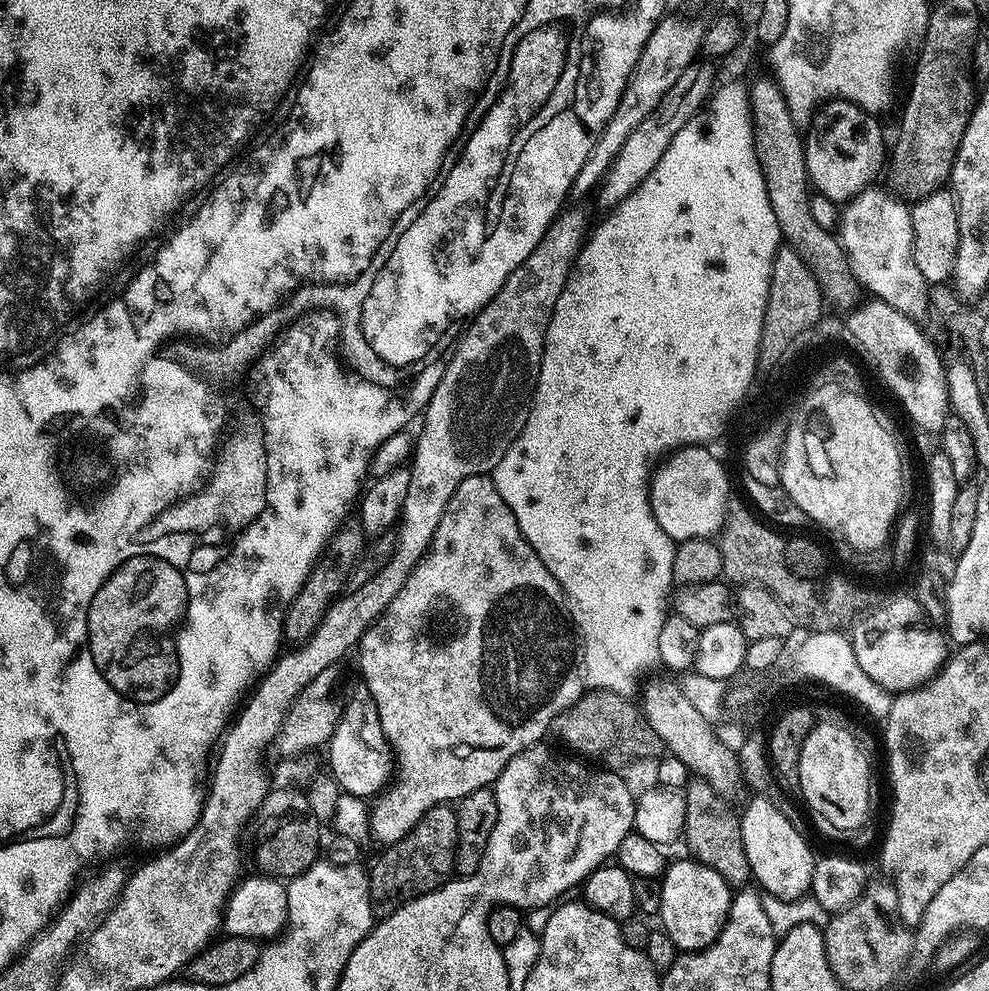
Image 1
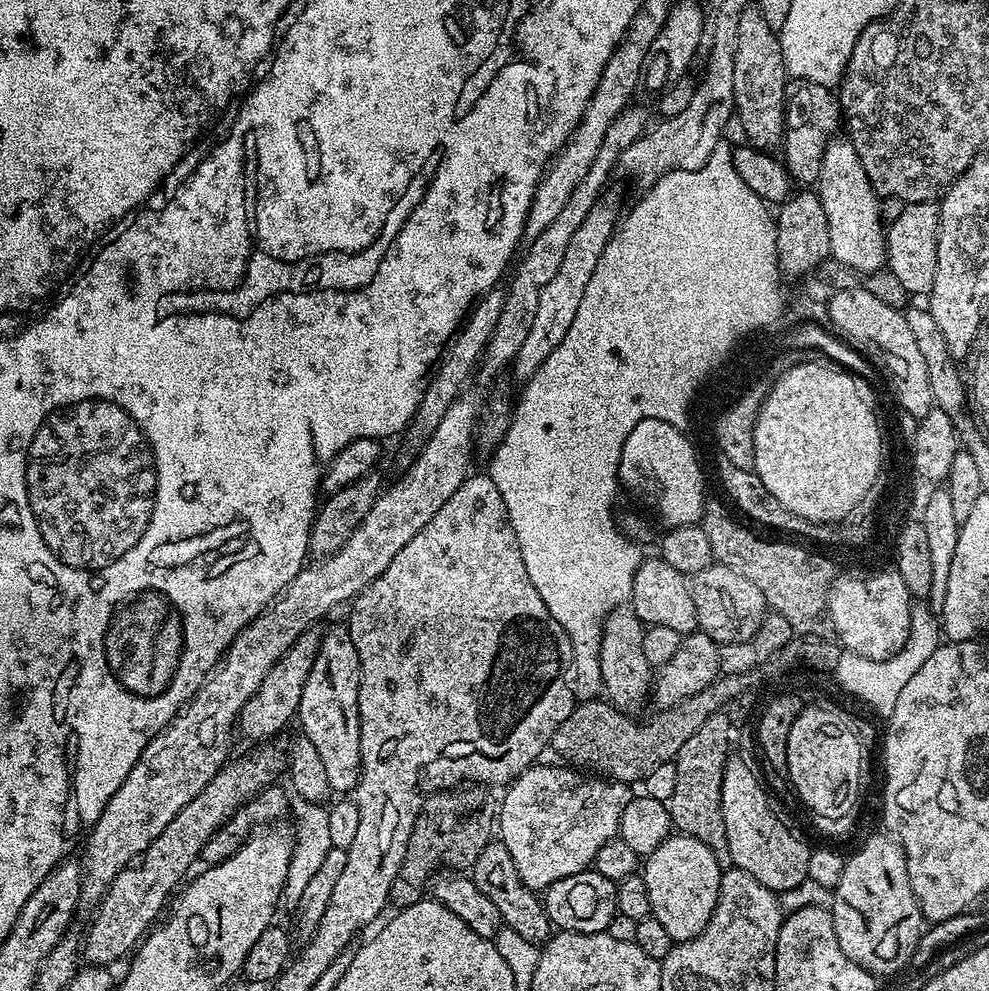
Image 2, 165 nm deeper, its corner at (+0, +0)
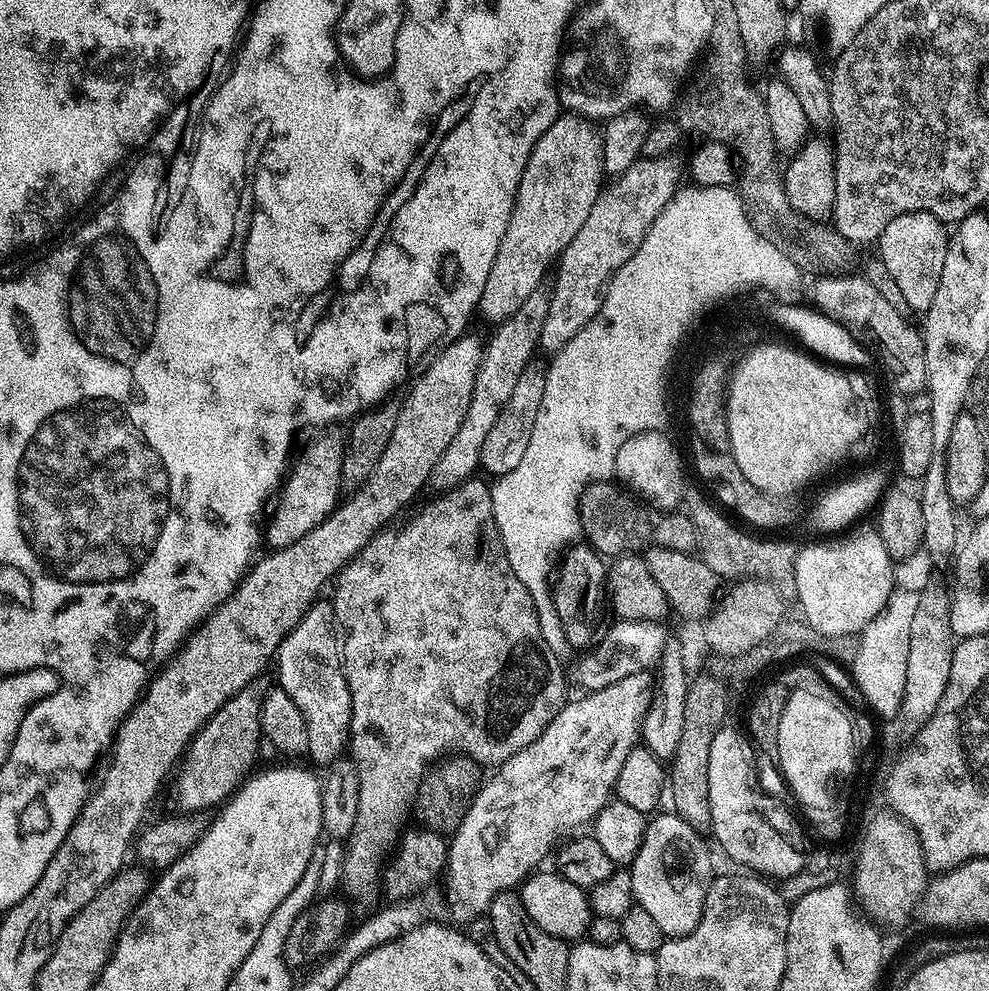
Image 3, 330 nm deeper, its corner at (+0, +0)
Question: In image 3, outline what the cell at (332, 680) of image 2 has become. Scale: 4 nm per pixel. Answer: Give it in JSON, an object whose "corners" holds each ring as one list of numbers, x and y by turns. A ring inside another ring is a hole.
{"corners":[[324,598,317,599,280,643,274,660,280,663,279,687,284,688,290,698,294,698,294,706,298,706,298,710,302,710,302,718,306,718,310,760,325,766,337,763,350,744,352,703,342,663,342,644,338,639,335,607,329,601,327,604]]}

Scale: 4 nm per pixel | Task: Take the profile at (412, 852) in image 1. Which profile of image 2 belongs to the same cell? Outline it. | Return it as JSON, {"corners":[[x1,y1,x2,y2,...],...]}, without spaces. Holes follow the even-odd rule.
{"corners":[[457,786,433,792,425,800,416,816,402,866,390,886,388,898,397,909,417,904,437,870,471,869,478,854,482,854,494,836,494,802,492,806,492,796,488,792,491,791,484,786]]}

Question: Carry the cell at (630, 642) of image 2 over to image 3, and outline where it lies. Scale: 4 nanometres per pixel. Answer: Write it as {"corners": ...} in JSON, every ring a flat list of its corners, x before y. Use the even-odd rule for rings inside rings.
{"corners":[[587,543,567,549,558,568,560,581,555,581,553,600,560,624,564,627,567,643,584,644,592,636,592,627,600,620,600,607,606,604,606,585,609,569,605,557]]}

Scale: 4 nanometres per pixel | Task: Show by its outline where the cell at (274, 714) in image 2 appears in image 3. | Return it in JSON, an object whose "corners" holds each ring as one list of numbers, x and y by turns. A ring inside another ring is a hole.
{"corners":[[264,678,252,680,225,702,205,721,203,728,192,736,182,760,184,769,176,780,176,792,180,795,184,812,204,812,208,808,215,809,223,805,253,771,252,763,262,745,260,715,264,695,269,687,269,681,264,681]]}

